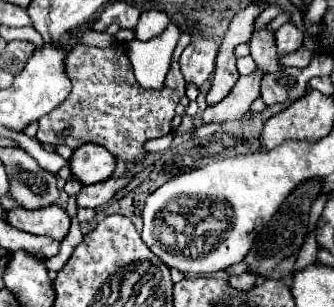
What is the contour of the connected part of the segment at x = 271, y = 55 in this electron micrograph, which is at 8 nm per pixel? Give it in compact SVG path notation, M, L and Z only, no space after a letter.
M267 29L255 31L255 33L251 35L249 47L251 47L251 57L253 57L253 61L257 63L257 69L259 69L263 75L269 75L269 73L275 73L275 71L281 69L277 51L275 51L275 37L273 37Z

